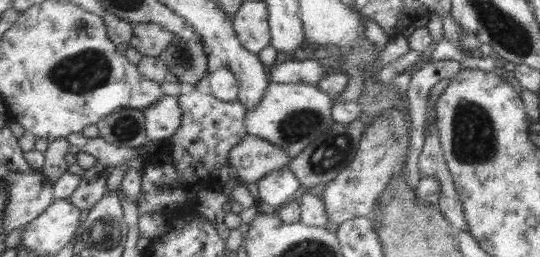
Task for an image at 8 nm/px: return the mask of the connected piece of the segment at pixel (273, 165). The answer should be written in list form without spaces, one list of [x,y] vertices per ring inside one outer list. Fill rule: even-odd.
[[[246,135],[246,137],[230,150],[229,163],[235,169],[237,178],[241,181],[253,185],[260,181],[267,173],[275,169],[289,167],[294,159],[288,152],[287,148],[280,147],[274,143],[270,143],[267,139],[256,137],[255,135]]]

